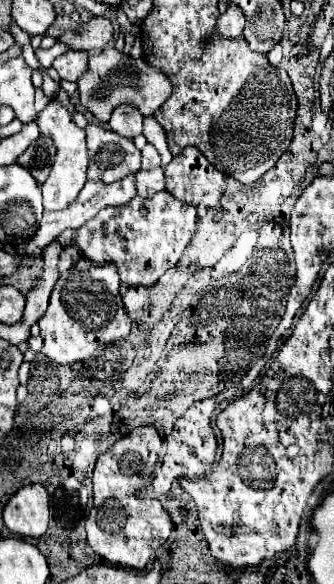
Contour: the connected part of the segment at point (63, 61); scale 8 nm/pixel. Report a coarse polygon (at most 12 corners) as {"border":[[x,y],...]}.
{"border":[[67,50],[53,68],[63,80],[77,82],[87,70],[87,52]]}

